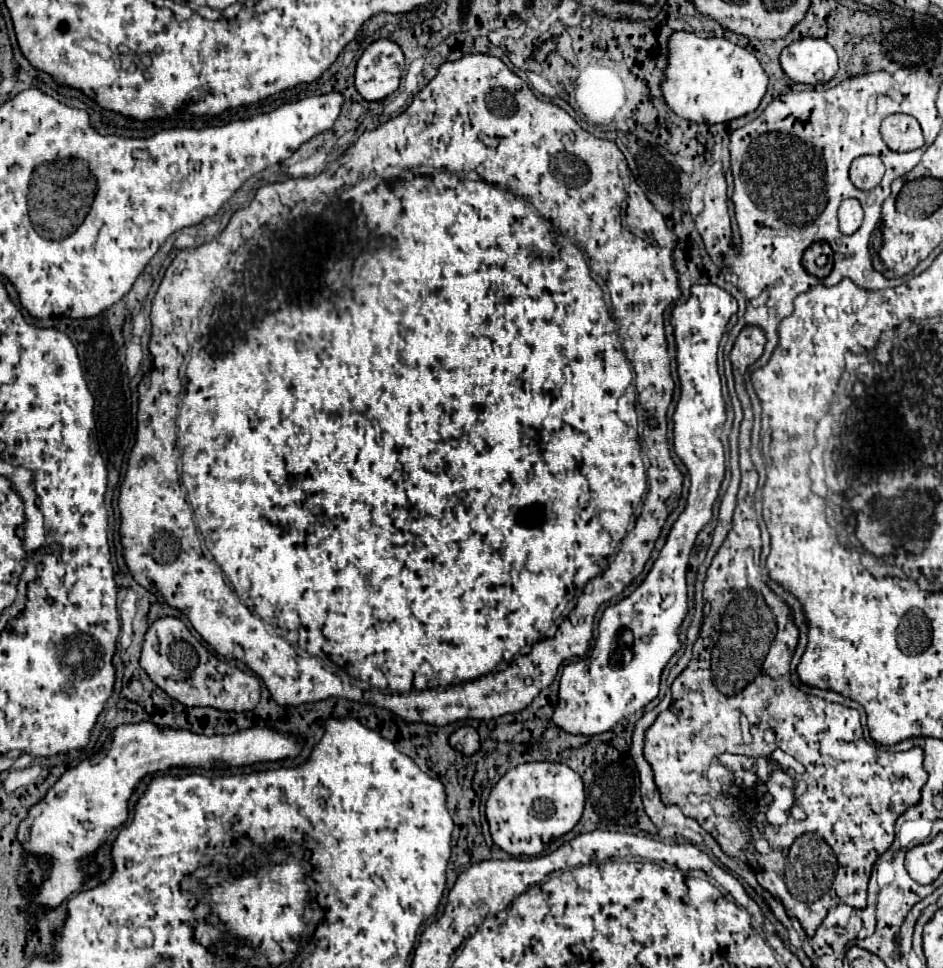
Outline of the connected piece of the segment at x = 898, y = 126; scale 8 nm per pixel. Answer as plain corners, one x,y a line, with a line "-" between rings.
904,113
888,115
882,121
880,131
882,131
884,143
892,151
912,151
924,145
920,123
912,115
904,115

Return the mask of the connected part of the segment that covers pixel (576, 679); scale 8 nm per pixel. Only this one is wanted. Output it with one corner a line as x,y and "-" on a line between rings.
692,285
690,297
686,303
676,305
670,315
670,323
674,327
674,339
676,339
676,365
678,365
678,379
680,379
680,399
676,403
674,411
674,451
686,465
690,473
690,493
684,511
674,521
666,543
660,551
660,557
654,561
650,573
642,581
642,585
632,591
628,597
618,601
616,605
606,607
602,613
600,625
598,625
598,637
596,645
588,659
580,663
568,663
560,677
560,701
554,709
554,723
564,729
566,733
574,735
598,735
608,729
612,729
620,719
644,709
660,689
660,675
670,657
680,649
678,639
678,627
684,621
688,613
688,591
686,591
686,569
690,551
694,547
698,531
712,519
712,505
719,496
720,483
726,472
726,458
724,448
729,445
730,434
724,434
723,427
726,422
724,413
724,399
722,399
722,387
720,387
720,375
717,366
718,341
724,335
724,329
730,321
730,317
738,311
736,299
720,289
718,285

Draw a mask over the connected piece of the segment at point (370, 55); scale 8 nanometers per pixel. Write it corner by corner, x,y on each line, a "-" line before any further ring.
378,39
366,47
356,65
356,89
366,101
380,101
394,93
404,71
404,53
392,39

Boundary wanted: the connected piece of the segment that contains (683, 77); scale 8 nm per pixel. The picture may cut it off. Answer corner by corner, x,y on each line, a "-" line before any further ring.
676,31
668,39
668,65
660,83
666,105
680,117
694,123
726,123
756,111
766,95
768,77
758,59
730,43
728,39
698,37
688,31

